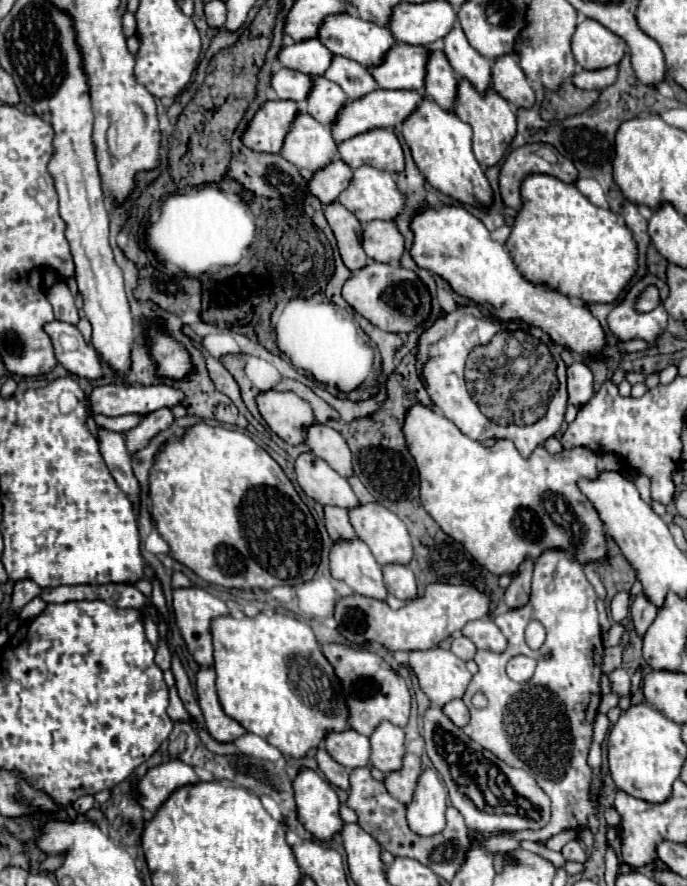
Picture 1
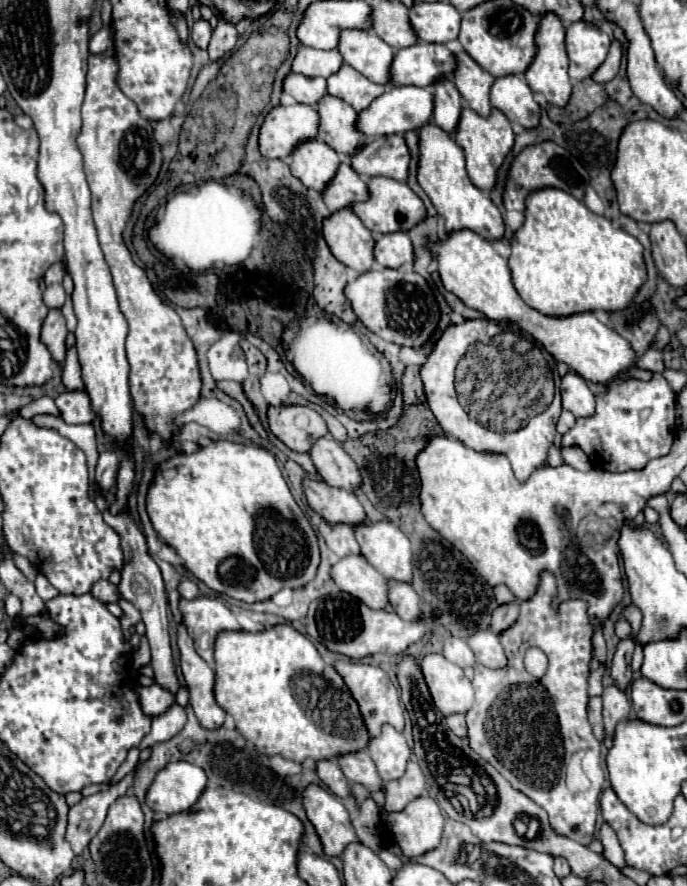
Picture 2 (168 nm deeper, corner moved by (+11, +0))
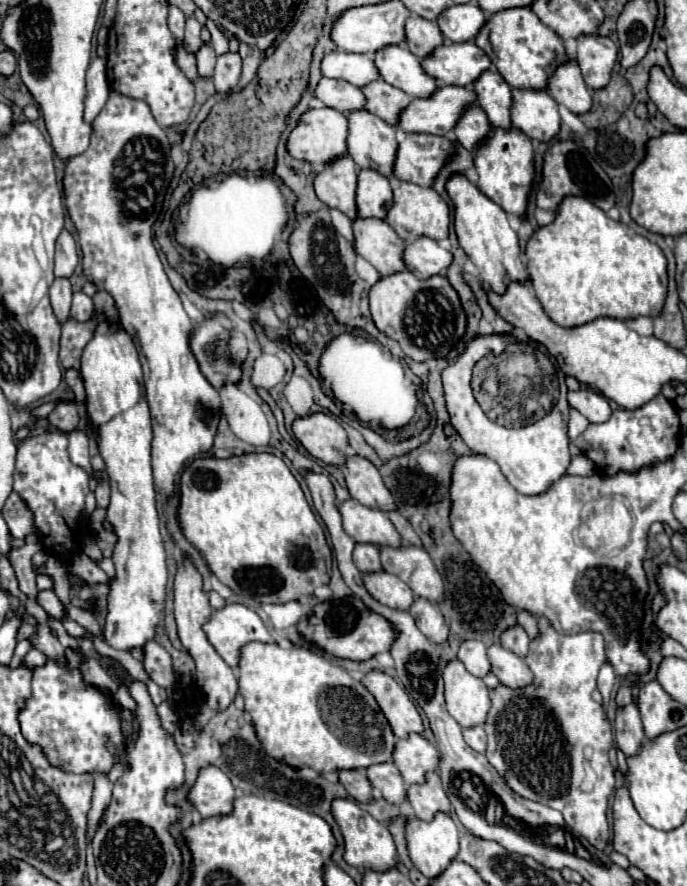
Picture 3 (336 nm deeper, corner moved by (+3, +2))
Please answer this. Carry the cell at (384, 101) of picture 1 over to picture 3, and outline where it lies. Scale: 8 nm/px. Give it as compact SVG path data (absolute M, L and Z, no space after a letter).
M441 86L431 98L415 98L399 116L399 130L445 136L459 122L461 114L477 104L475 90L465 86Z

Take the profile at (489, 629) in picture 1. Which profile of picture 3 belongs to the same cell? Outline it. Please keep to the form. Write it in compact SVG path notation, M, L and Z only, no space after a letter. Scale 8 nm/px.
M501 644L491 646L487 652L489 652L489 660L491 660L491 672L499 678L499 682L503 686L521 688L521 686L529 686L529 682L533 682L533 672L529 670L529 666L525 666L523 658L505 650Z

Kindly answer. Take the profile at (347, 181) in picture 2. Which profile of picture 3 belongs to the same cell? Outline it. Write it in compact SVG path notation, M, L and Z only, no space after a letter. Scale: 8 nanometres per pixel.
M361 170L359 172L359 184L357 184L357 210L361 218L385 218L387 214L387 206L391 206L393 202L393 192L391 192L391 184L385 176L381 176L375 170Z

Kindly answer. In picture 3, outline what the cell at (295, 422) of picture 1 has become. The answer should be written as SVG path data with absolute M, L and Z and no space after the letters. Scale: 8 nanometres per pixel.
M317 412L307 418L297 418L293 422L293 432L311 456L323 460L325 464L345 466L349 440L347 432L333 416Z

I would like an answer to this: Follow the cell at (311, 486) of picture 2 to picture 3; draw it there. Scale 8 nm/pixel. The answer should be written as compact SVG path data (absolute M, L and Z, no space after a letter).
M347 500L339 508L343 516L343 528L355 542L373 542L375 546L401 546L403 538L381 512L363 506L357 500Z

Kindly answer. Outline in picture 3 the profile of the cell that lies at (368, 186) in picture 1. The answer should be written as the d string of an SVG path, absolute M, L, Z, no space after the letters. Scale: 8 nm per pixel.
M397 182L393 184L393 194L393 206L387 210L385 222L393 226L403 242L415 242L419 236L431 240L443 240L449 236L449 206L433 188L423 188L413 182Z

